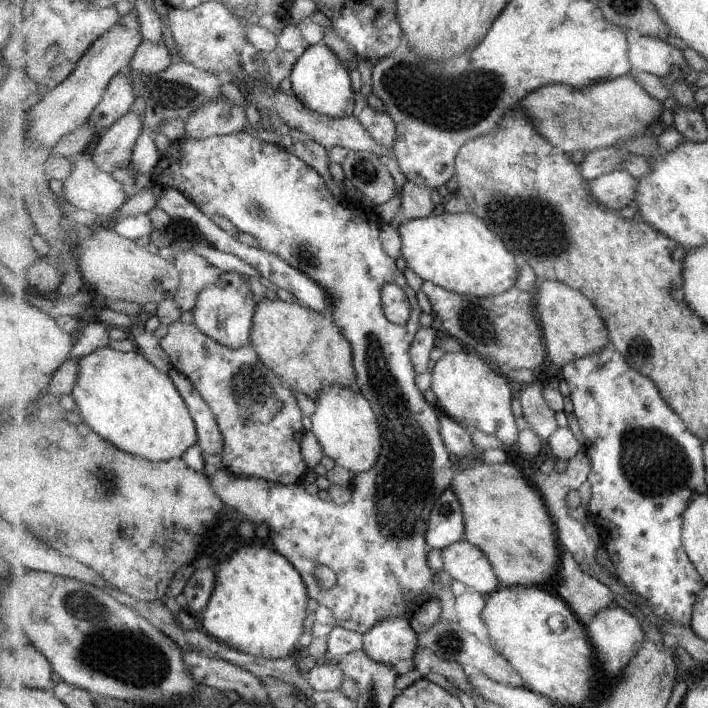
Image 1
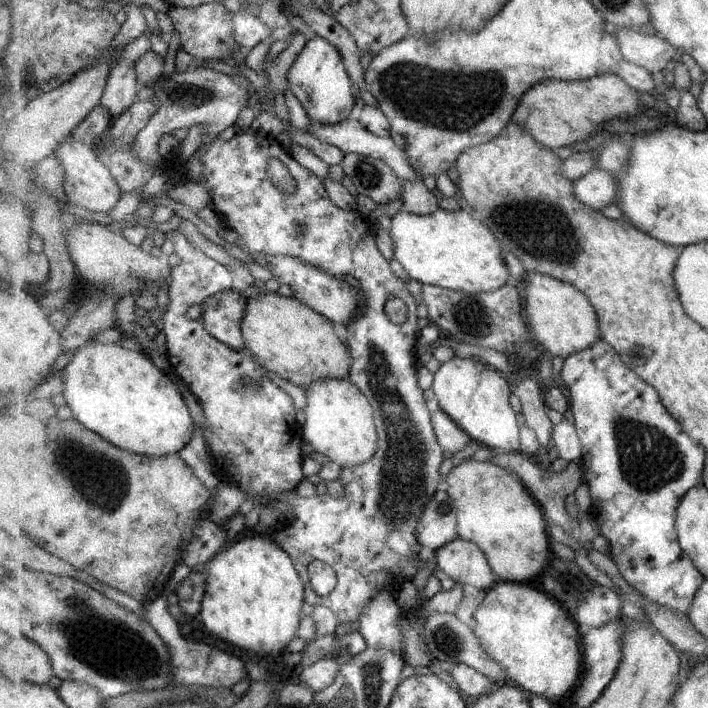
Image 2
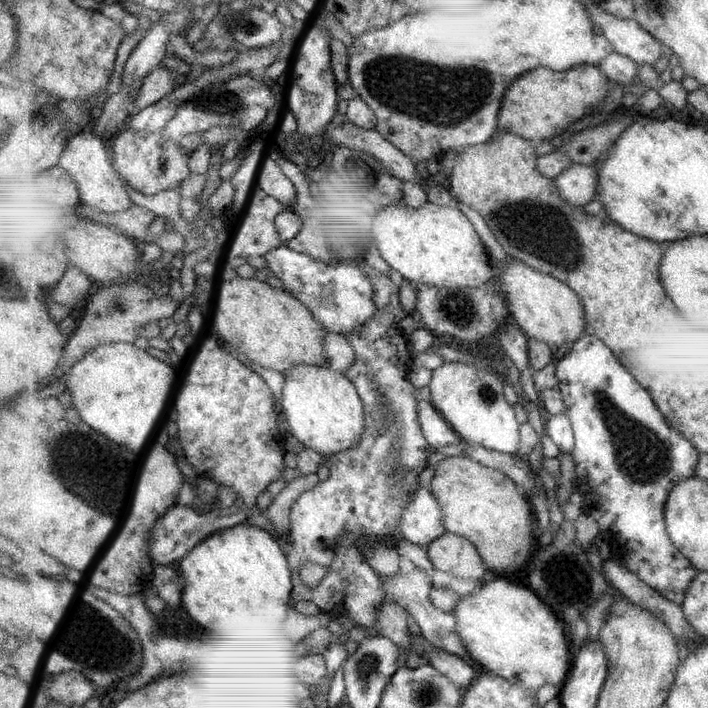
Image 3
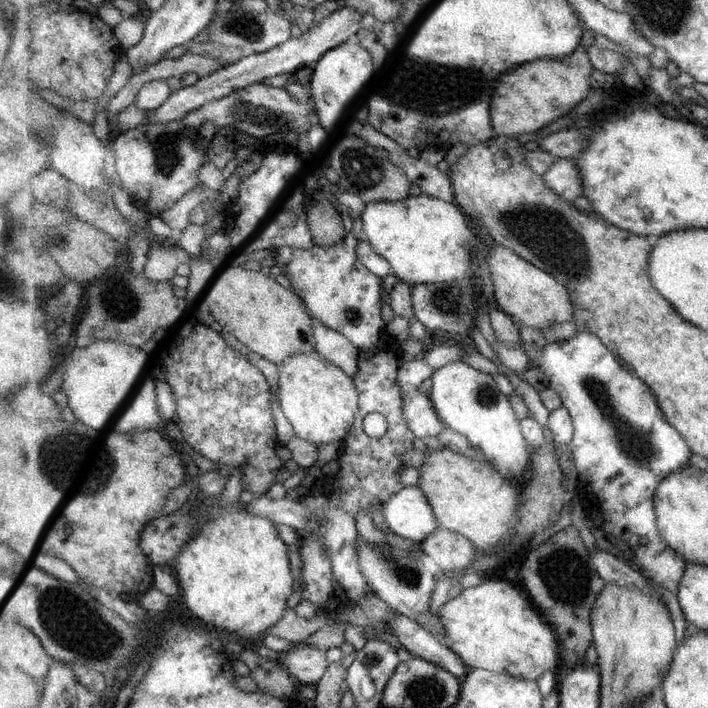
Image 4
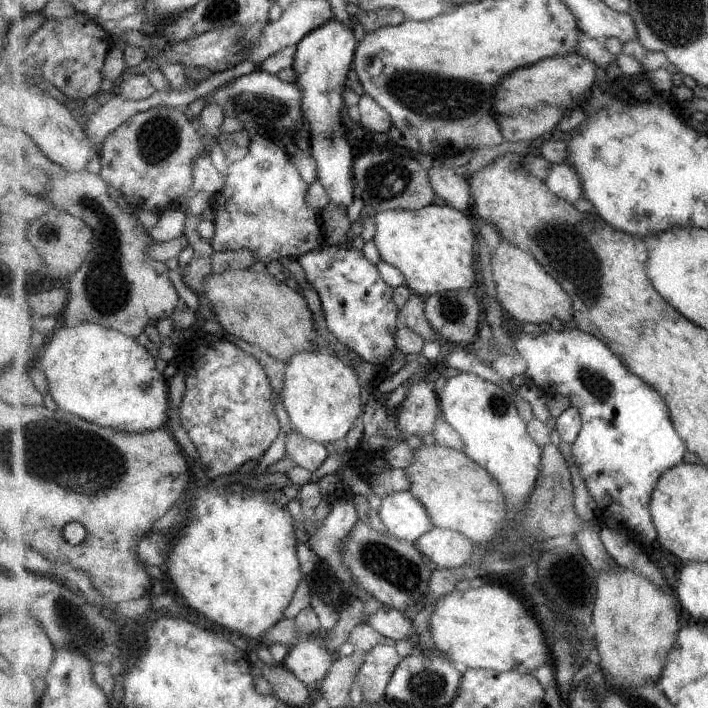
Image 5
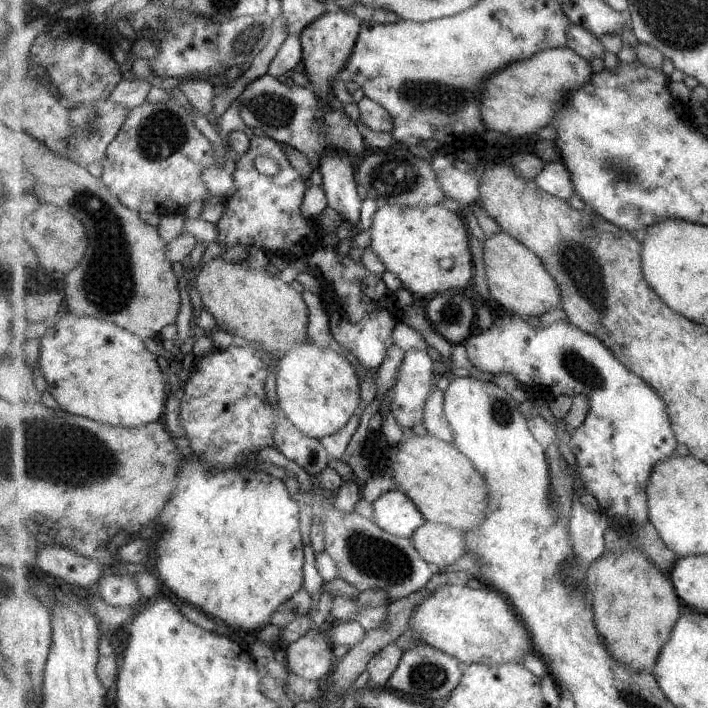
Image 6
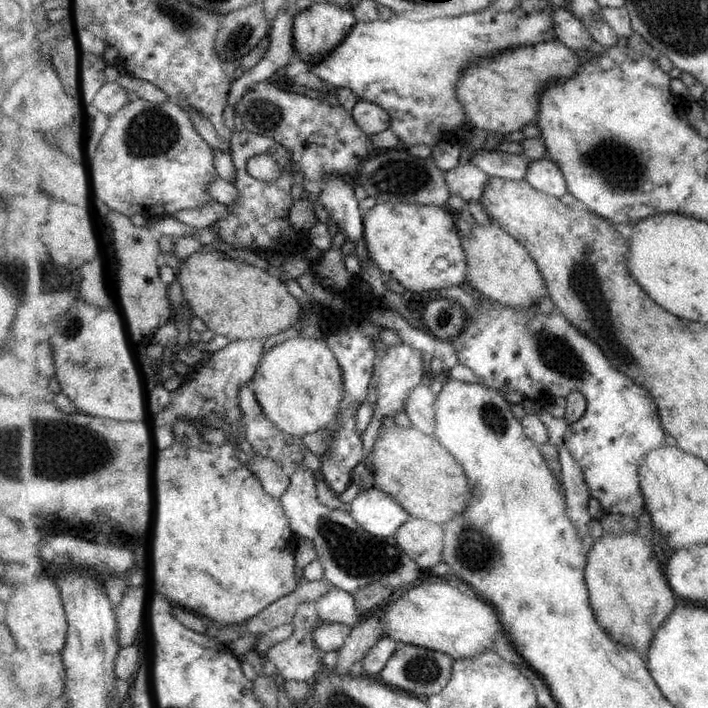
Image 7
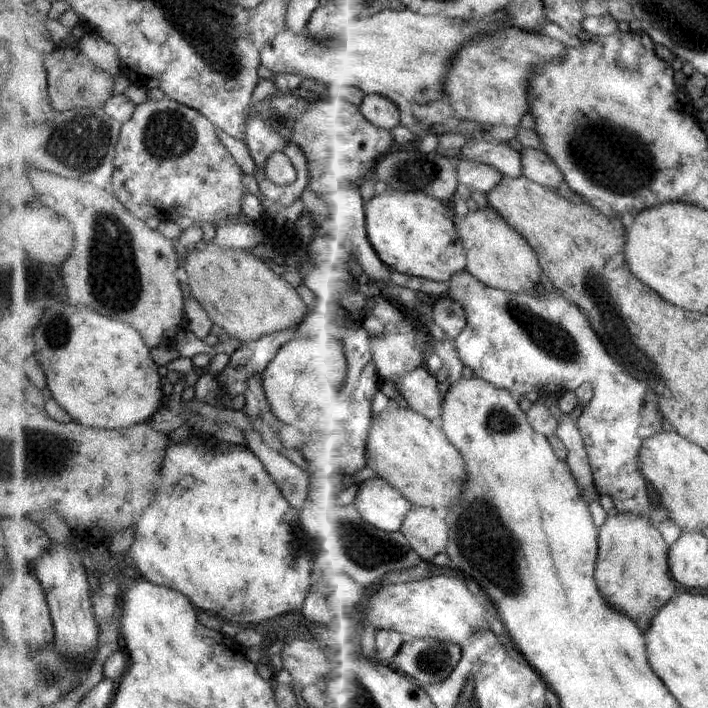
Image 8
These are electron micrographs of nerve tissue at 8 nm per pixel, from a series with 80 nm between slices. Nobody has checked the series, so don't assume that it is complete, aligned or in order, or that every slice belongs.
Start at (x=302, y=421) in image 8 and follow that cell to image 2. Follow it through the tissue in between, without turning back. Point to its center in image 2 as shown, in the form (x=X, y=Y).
(x=340, y=420)

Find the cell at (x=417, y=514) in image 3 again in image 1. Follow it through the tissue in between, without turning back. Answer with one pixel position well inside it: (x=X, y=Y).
(x=447, y=526)

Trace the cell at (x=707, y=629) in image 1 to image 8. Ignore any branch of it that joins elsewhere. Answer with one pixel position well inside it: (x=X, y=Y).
(x=696, y=563)

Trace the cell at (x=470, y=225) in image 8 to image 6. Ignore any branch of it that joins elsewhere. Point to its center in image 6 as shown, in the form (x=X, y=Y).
(x=519, y=281)

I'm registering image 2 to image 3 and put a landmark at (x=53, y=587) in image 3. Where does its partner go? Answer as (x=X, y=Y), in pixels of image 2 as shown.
(x=37, y=580)

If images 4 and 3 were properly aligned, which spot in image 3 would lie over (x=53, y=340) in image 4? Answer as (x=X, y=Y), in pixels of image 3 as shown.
(x=53, y=336)

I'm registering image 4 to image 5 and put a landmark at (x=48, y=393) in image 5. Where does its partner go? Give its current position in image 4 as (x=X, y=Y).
(x=64, y=404)

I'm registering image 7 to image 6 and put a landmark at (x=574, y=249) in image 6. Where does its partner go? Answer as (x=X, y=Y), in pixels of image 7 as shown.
(x=569, y=250)

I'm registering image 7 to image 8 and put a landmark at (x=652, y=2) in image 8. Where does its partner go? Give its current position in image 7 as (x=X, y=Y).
(x=650, y=7)

